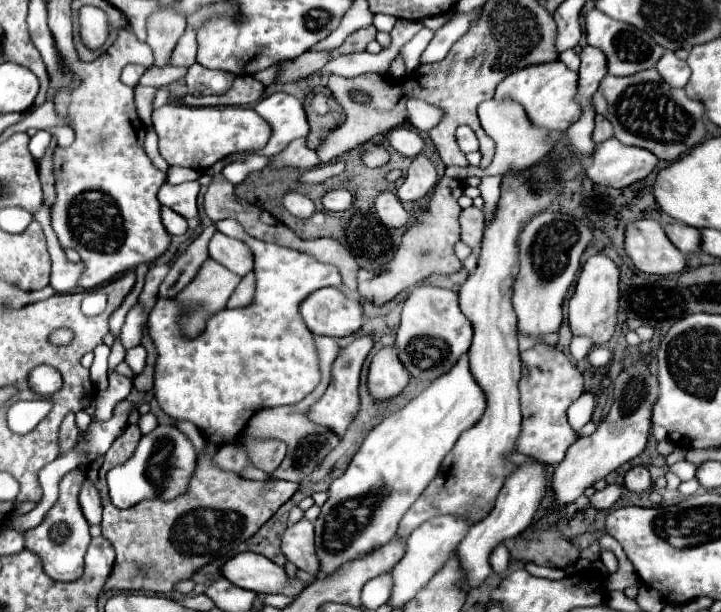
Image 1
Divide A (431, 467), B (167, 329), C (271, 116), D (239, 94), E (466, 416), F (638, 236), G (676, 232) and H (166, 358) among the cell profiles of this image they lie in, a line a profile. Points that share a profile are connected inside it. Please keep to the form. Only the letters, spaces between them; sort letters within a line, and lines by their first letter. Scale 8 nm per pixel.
A E
B H
C
D
F
G

